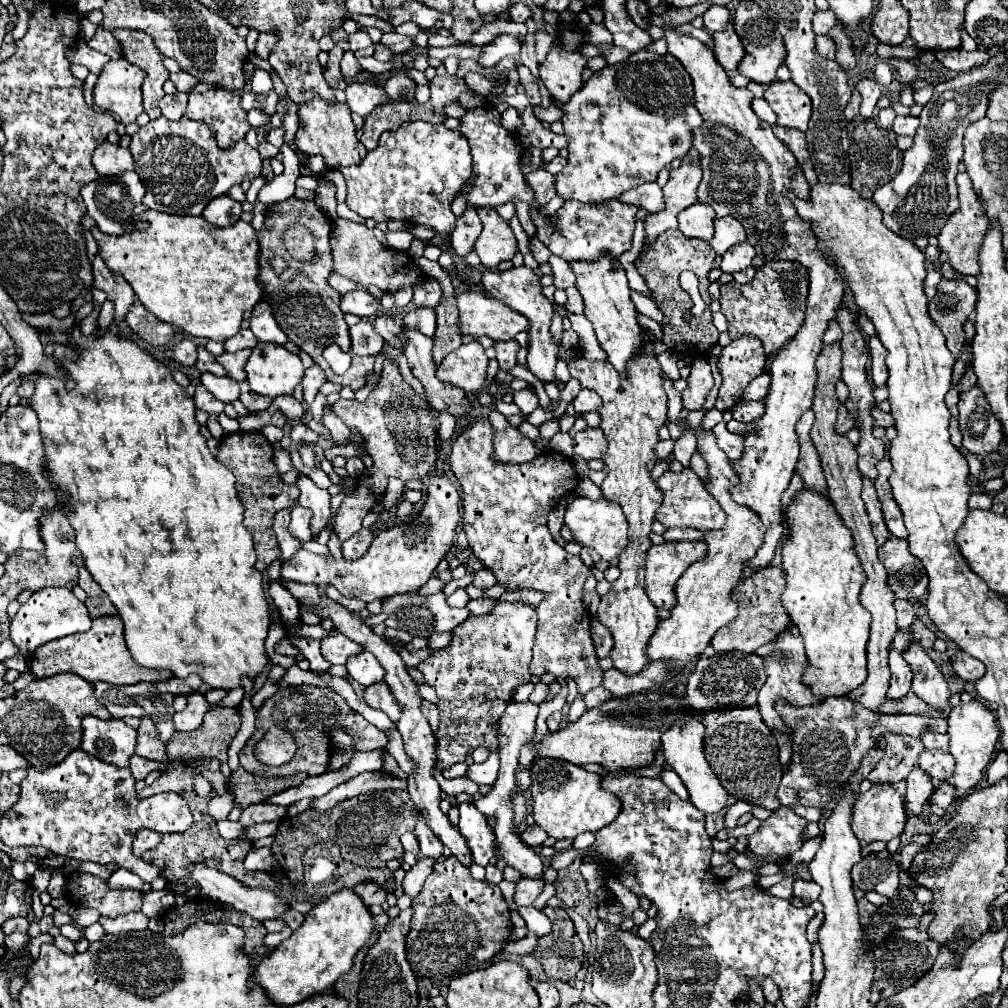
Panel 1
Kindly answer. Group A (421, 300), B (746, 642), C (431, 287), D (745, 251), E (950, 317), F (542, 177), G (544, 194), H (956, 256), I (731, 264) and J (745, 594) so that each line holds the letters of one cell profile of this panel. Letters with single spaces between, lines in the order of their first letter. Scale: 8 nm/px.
A C
B J
D I
E
F G
H

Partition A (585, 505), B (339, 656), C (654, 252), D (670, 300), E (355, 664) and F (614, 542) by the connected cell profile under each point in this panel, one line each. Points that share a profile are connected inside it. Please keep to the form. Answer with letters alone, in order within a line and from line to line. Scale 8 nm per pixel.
A F
B
C D
E

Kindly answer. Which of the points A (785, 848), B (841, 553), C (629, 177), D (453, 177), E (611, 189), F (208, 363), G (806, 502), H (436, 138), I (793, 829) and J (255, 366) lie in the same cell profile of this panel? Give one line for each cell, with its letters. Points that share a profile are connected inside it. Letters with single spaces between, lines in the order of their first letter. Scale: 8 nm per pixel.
A I
B G
C E
D H
F
J

